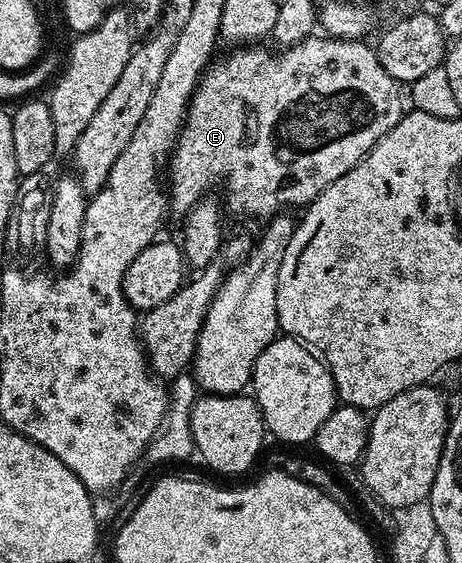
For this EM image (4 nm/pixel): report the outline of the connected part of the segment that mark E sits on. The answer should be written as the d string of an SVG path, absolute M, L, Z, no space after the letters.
M312 34L297 42L289 45L282 50L270 52L263 46L239 46L228 56L220 55L203 73L199 86L194 94L191 95L191 102L187 106L187 112L183 121L183 127L179 130L179 137L175 140L175 147L171 149L169 163L166 165L166 175L171 175L169 180L169 208L172 213L180 212L186 214L199 200L203 199L211 192L210 188L215 188L219 183L223 183L223 188L227 191L227 204L231 207L231 212L235 216L252 216L255 220L270 221L280 215L284 210L302 209L315 201L320 194L337 178L341 178L357 162L361 162L366 156L367 151L374 146L378 140L403 116L405 105L399 81L389 78L385 74L385 66L381 66L379 53L374 47L371 48L362 39L343 40L339 36L328 36L326 34Z

